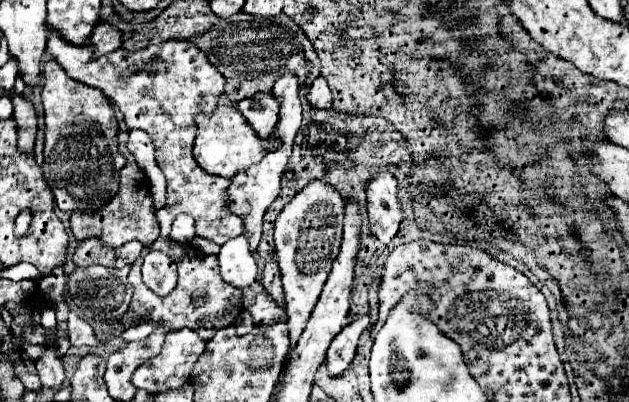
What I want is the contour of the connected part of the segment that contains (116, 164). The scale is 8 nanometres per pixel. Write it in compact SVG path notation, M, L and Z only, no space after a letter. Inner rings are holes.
M47 60L43 68L41 100L45 106L45 162L43 174L55 196L55 204L65 212L95 212L107 204L119 188L119 172L125 166L125 158L117 152L117 118L111 102L99 88L89 88L71 80L55 60Z

